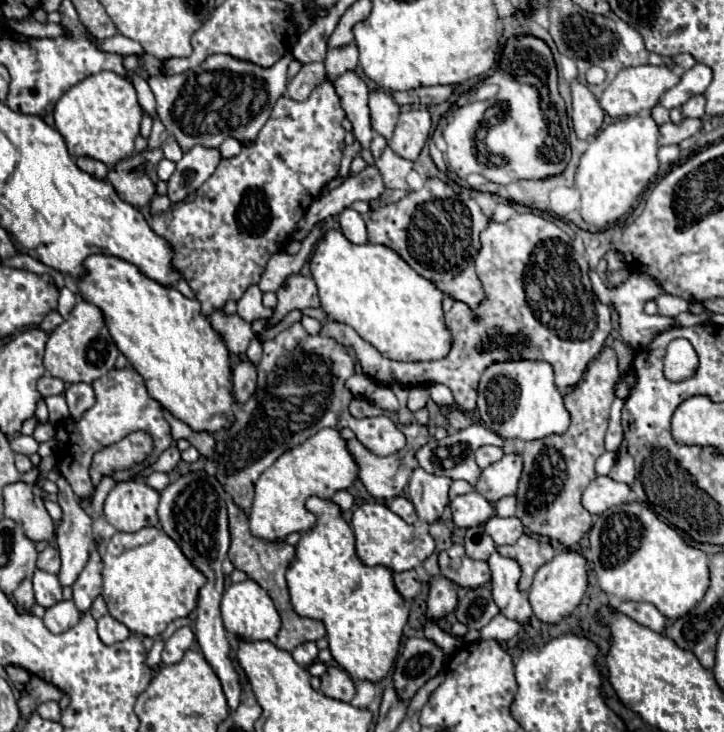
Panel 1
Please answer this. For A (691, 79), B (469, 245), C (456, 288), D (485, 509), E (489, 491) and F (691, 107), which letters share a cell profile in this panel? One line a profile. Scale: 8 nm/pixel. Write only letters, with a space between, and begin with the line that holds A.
A
B C
D
E
F

